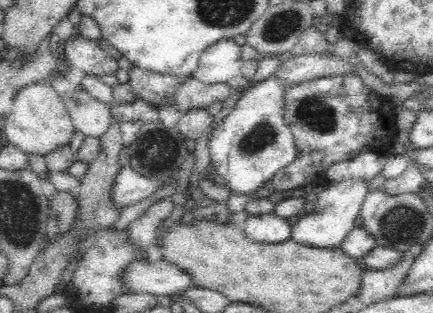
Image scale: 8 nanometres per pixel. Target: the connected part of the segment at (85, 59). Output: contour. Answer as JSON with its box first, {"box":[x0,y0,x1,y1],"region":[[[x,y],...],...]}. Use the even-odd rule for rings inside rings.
{"box":[62,33,119,75],"region":[[[80,33],[62,43],[62,53],[64,62],[85,74],[115,75],[119,71],[115,58],[109,57],[96,40],[86,39]]]}

